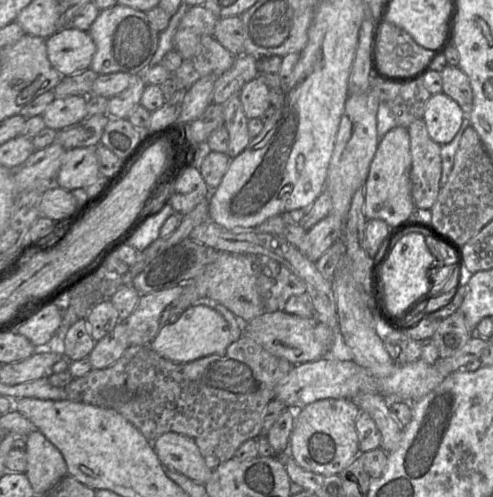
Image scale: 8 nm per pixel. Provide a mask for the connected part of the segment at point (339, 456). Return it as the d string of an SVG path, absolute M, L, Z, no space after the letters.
M322 399L296 411L288 455L303 469L323 476L338 475L359 456L356 420L361 411L352 399Z

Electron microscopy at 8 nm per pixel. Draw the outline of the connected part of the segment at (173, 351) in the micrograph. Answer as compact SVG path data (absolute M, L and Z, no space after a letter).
M199 304L186 309L175 323L161 327L149 346L168 360L176 363L187 363L220 353L231 343L230 329L224 317L213 307Z

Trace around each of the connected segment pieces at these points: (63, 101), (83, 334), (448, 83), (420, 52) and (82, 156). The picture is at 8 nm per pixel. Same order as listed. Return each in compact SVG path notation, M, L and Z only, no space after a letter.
M87 96L55 98L41 115L45 126L56 131L68 128L85 119Z
M80 319L68 329L64 340L62 341L61 336L54 340L54 345L61 350L63 357L68 361L75 361L88 357L95 342L86 320Z
M447 65L441 72L442 93L453 99L465 115L473 108L473 93L466 74L458 67Z
M386 22L378 31L374 49L376 71L387 78L404 78L421 70L433 55L417 44L409 33L394 24Z
M95 147L67 150L54 184L68 191L84 188L100 175Z

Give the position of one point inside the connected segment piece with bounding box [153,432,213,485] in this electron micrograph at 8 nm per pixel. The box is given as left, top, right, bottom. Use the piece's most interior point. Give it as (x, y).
(178, 452)

